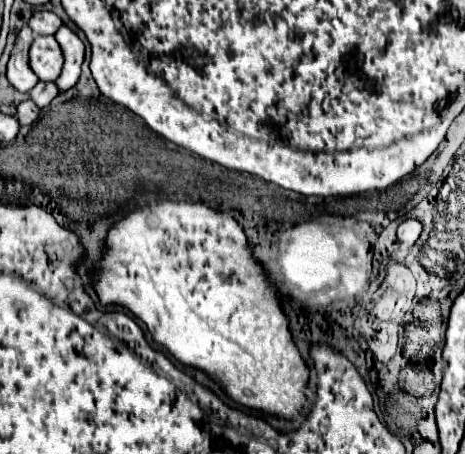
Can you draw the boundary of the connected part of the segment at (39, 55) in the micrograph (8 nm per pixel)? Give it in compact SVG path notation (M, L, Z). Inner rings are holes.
M36 35L30 47L30 67L40 81L56 81L62 71L64 55L54 35Z

